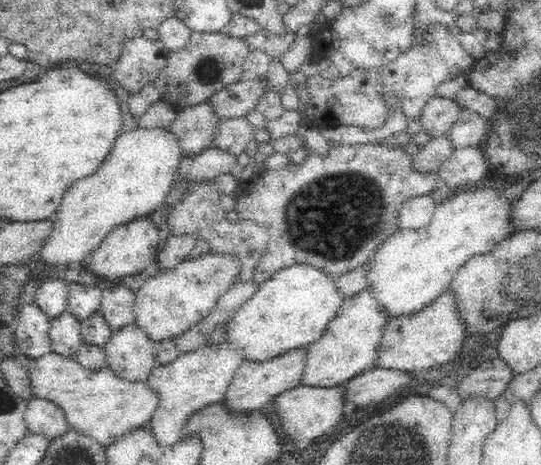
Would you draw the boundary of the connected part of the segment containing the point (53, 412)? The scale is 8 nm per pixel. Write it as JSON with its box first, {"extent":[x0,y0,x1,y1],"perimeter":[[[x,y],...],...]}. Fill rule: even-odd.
{"extent":[22,397,68,441],"perimeter":[[[29,397],[22,413],[22,426],[28,435],[51,441],[68,430],[63,414],[48,401]]]}

